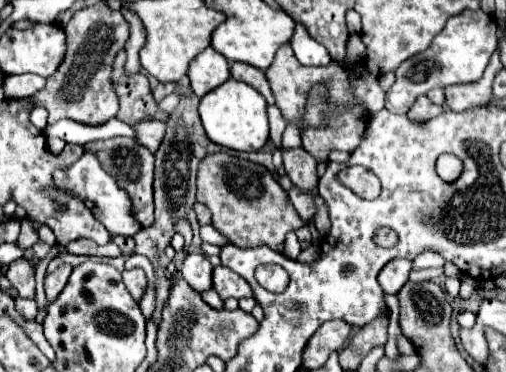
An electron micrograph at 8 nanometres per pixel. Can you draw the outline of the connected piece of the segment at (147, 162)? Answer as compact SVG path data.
M112 137L106 141L86 143L84 153L94 153L98 157L102 169L116 179L120 189L126 189L126 193L132 201L132 213L138 219L138 223L142 227L150 227L154 223L154 199L152 199L152 195L154 195L154 189L152 189L154 155L146 147L138 145L136 139L130 139L130 137Z

